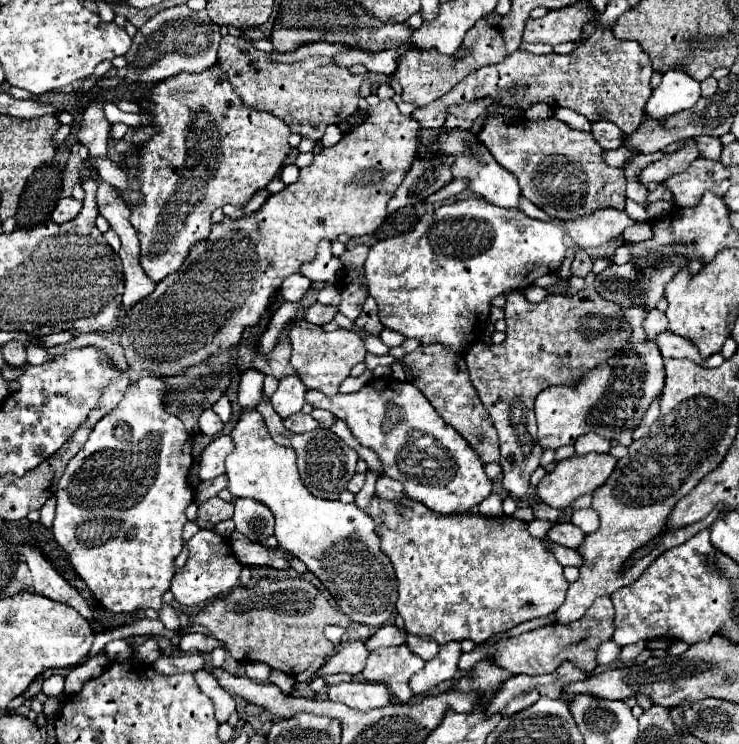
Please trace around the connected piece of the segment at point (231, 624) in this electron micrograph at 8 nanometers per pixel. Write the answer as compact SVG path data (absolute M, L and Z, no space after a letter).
M261 578L257 582L257 586L253 586L253 588L237 586L231 594L207 604L195 618L191 618L191 624L207 626L217 640L225 642L225 648L237 662L265 662L273 670L281 670L285 674L295 676L299 672L305 672L313 664L313 660L327 658L333 654L333 644L323 636L323 628L329 624L347 628L351 624L351 620L349 620L349 616L345 616L339 610L335 610L333 606L329 606L327 598L307 580Z

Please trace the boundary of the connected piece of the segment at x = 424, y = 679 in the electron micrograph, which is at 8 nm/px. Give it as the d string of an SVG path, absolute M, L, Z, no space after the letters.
M449 642L445 646L439 646L439 654L425 662L423 670L419 670L409 686L415 694L423 694L431 688L435 688L437 684L445 682L445 680L453 680L453 676L457 674L457 662L459 662L459 650L461 650L461 644L459 642Z

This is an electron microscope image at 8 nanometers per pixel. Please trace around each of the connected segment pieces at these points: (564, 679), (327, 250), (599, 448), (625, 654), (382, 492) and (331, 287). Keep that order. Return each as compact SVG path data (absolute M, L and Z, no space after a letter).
M561 664L561 668L557 668L557 672L549 676L513 676L505 682L505 688L501 688L501 692L497 692L497 696L491 700L487 716L517 714L543 696L561 698L561 686L583 678L587 678L587 672L581 672L573 664Z
M321 240L315 260L305 262L299 272L313 282L337 282L343 272L343 262L331 254L331 244L327 240Z
M587 434L587 436L581 436L581 440L577 440L575 444L575 450L579 456L583 454L589 454L589 452L595 452L595 454L607 454L611 448L611 442L603 436L597 436L597 434Z
M639 640L639 642L635 642L635 644L629 644L629 646L623 646L623 650L621 650L621 654L619 654L619 662L631 662L643 648L645 648L645 640Z
M385 474L377 478L375 490L377 490L377 494L379 494L381 498L385 498L385 500L393 500L395 504L399 504L399 498L405 498L405 492L403 492L399 480L393 480L393 478L385 476Z
M325 284L325 286L319 290L317 302L321 302L321 304L331 304L331 306L339 306L339 300L341 300L341 294L337 292L337 286L335 286L335 284Z

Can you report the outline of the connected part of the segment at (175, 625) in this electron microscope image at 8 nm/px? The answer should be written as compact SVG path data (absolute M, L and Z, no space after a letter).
M163 604L163 606L161 606L161 612L159 612L159 620L163 622L165 628L175 630L175 632L179 630L179 618L177 618L177 610L175 610L175 608Z

